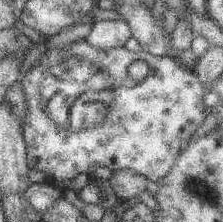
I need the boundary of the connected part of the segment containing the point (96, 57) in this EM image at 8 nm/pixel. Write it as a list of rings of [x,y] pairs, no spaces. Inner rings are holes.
[[[80,39],[74,42],[71,42],[67,48],[66,47],[60,47],[60,48],[46,48],[46,50],[37,58],[37,61],[31,64],[31,67],[24,73],[20,74],[20,78],[18,78],[18,81],[21,84],[21,89],[23,92],[23,95],[25,96],[25,103],[26,103],[26,113],[25,116],[21,118],[21,125],[23,130],[23,139],[25,144],[25,157],[27,162],[27,167],[30,171],[40,171],[44,173],[44,176],[46,180],[44,182],[49,183],[50,185],[58,185],[59,189],[65,193],[65,187],[60,186],[65,183],[66,180],[70,180],[70,182],[73,182],[73,180],[76,180],[78,177],[78,174],[81,172],[85,173],[87,172],[87,169],[89,166],[98,166],[98,167],[105,167],[110,170],[110,172],[114,173],[119,170],[124,169],[130,169],[134,172],[137,172],[138,174],[141,174],[142,176],[145,176],[148,180],[151,180],[152,182],[157,182],[159,178],[162,178],[165,174],[168,174],[168,170],[171,169],[171,166],[174,164],[175,158],[184,150],[185,146],[188,144],[188,140],[190,140],[190,136],[194,133],[194,131],[202,124],[202,121],[204,120],[205,113],[204,113],[204,104],[202,103],[202,96],[204,96],[206,90],[203,87],[203,84],[199,81],[199,78],[195,75],[195,72],[190,69],[182,66],[176,58],[175,54],[166,55],[165,57],[159,57],[156,55],[151,55],[150,53],[147,53],[146,51],[129,51],[126,50],[124,47],[114,47],[109,49],[97,49],[94,48],[88,41],[85,39]],[[71,56],[77,56],[78,58],[86,59],[87,61],[90,61],[95,67],[101,68],[104,70],[104,72],[108,73],[108,76],[110,77],[110,80],[113,84],[113,93],[115,94],[115,97],[113,98],[112,105],[107,110],[107,113],[105,114],[104,120],[102,121],[102,124],[96,125],[95,127],[90,127],[78,132],[74,131],[68,131],[67,129],[57,127],[52,120],[50,120],[49,116],[46,116],[44,114],[44,111],[42,108],[40,108],[39,103],[39,93],[37,92],[37,86],[39,85],[39,82],[41,81],[41,78],[43,77],[43,74],[45,73],[45,70],[52,66],[53,64],[56,64],[57,62],[60,62],[61,60],[64,60],[64,57],[71,57]],[[134,60],[143,60],[146,62],[149,71],[146,74],[146,77],[142,80],[142,82],[137,83],[134,81],[129,75],[126,74],[126,67],[131,63],[134,62]]]

